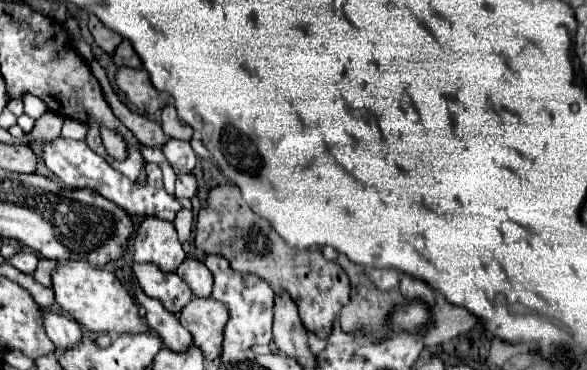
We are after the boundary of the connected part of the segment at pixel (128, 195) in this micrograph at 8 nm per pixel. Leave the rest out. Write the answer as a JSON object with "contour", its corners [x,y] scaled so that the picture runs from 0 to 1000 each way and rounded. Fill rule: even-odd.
{"contour":[[[99,368],[89,384],[75,384],[72,422],[75,422],[78,454],[95,481],[102,481],[116,508],[160,508],[177,535],[191,541],[194,551],[201,551],[204,562],[211,562],[225,584],[235,584],[235,589],[262,584],[262,589],[276,589],[276,595],[296,600],[303,568],[310,568],[310,551],[279,514],[276,459],[266,443],[249,443],[249,481],[242,489],[225,492],[215,476],[191,454],[174,422],[167,422],[164,411],[157,411],[147,395],[147,384],[119,378],[119,373],[109,373],[109,368]]]}

